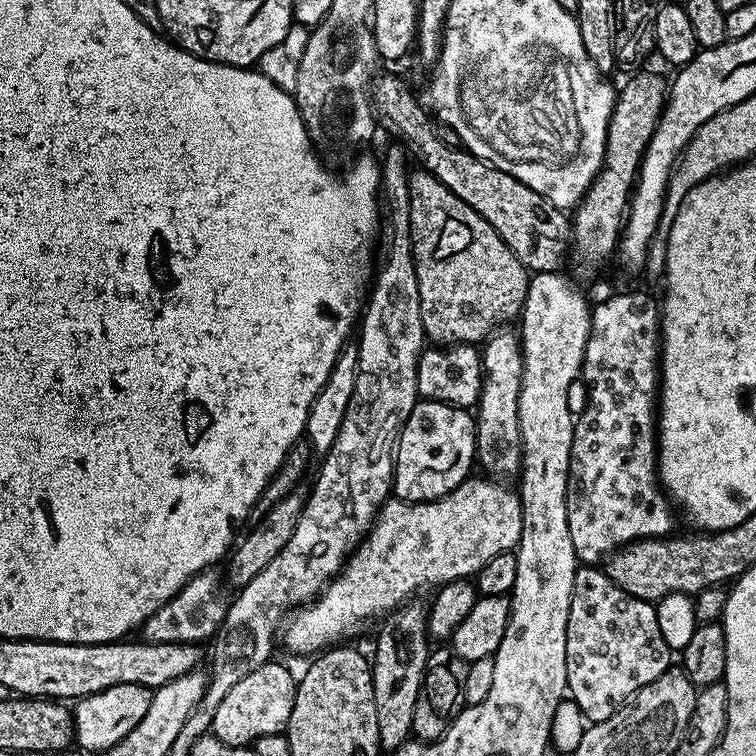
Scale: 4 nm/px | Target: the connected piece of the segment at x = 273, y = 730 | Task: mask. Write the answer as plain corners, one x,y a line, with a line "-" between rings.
276,663
263,664
258,670
246,674
246,678
242,678
242,682
238,682
238,686
234,686
234,690
230,690
230,694
226,694
226,698
222,698
222,702
218,702
212,719
211,735
231,748
243,748
255,745
256,740
266,734
278,734
287,729
290,710
294,710
298,680
295,675
292,677
290,669
283,668
282,665

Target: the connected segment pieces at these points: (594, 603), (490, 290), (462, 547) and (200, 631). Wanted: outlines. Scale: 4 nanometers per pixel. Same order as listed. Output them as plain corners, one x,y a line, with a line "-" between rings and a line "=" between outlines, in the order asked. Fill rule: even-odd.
577,567
566,626
567,695
580,707
585,721
597,724
610,718
610,714
614,714
619,705
628,703
638,689
663,674
673,663
671,655
664,630
658,626
655,607
649,601
626,594
626,590
619,588
607,571
599,567
=
417,171
409,175
408,193
424,335
436,346
479,345
523,312
530,273
482,214
470,210
434,174
=
466,479
450,494
437,500
423,500
420,504
395,498
385,500
368,535
344,561
344,567
336,579
311,604
305,604
287,617
282,628
282,644
284,640
290,651
311,654
339,645
343,636
352,636
359,630
363,620
372,620
375,616
380,618
396,611
401,604
411,601
412,592
419,588
427,584
439,586
449,584
451,580
475,577
480,568
490,562
490,558
513,551
522,534
520,493
515,487
507,488
504,485
507,483
499,479
483,479
=
205,570
193,576
175,596
142,625
143,639
154,644
194,644
208,642
220,631
220,623
228,612
229,597
224,597
215,571

